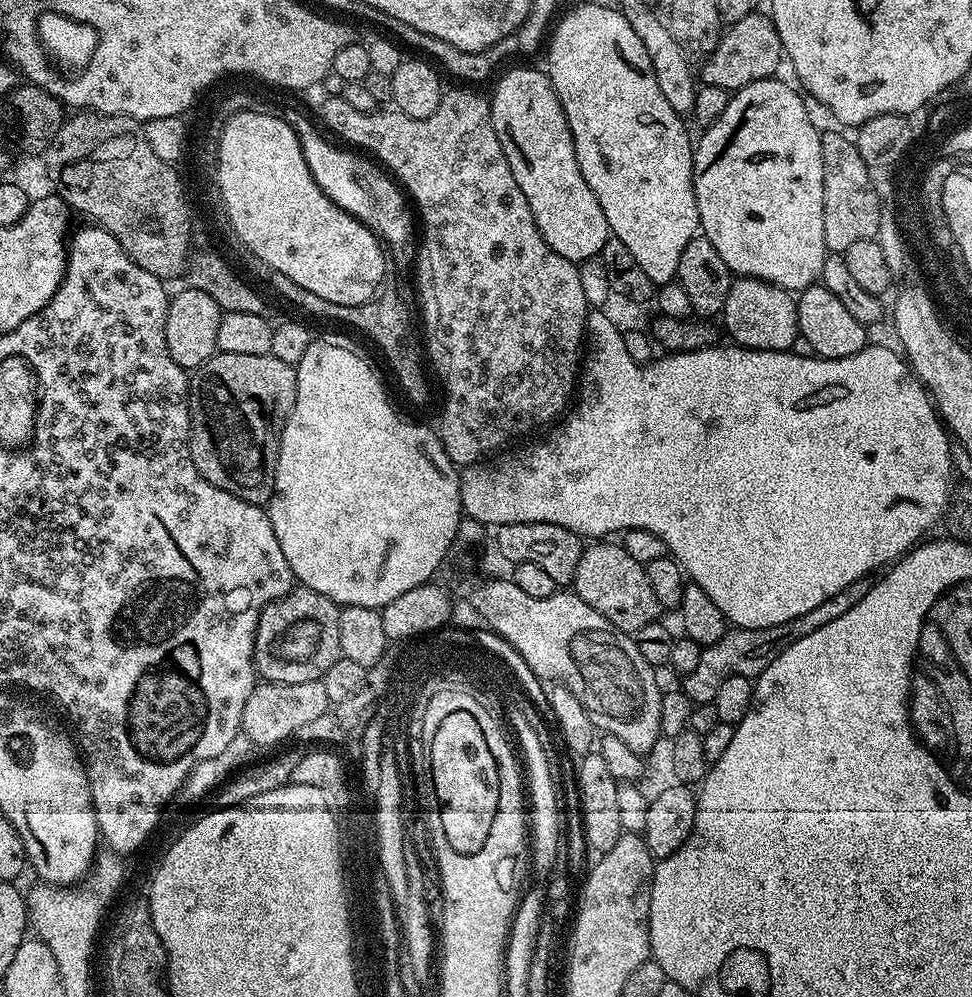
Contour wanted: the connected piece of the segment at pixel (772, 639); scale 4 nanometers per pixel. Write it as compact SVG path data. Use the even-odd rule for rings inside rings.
M868 578L854 582L850 586L846 586L846 590L838 590L838 594L834 594L834 598L826 598L826 602L822 602L822 606L814 606L814 610L809 610L808 613L802 614L790 622L782 622L769 628L729 627L728 633L722 638L718 638L718 642L704 648L702 658L698 658L697 668L690 670L683 677L682 690L691 698L693 705L710 704L714 694L718 694L718 686L722 686L722 682L726 678L731 676L759 678L772 665L774 658L778 658L778 654L782 654L782 650L794 646L794 642L798 642L798 638L806 638L806 634L814 634L814 630L822 630L822 626L826 626L826 622L834 622L834 618L842 618L842 614L846 614L846 610L858 606L858 602L862 602L862 598L866 598L872 585L873 581Z

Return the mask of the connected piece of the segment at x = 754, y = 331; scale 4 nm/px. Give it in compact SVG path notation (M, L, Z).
M752 276L733 279L730 294L726 294L723 320L725 330L742 348L756 348L759 352L786 352L798 340L796 300L793 293Z

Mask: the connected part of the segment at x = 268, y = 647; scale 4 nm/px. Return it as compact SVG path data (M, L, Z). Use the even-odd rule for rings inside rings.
M303 586L293 587L292 591L287 592L282 598L271 600L262 610L262 614L258 618L258 626L256 627L256 637L254 638L254 650L252 651L252 665L256 667L257 677L261 681L270 684L289 684L290 682L314 682L320 680L326 674L326 670L330 670L330 666L334 666L334 662L340 659L340 643L338 642L338 614L340 608L331 600L322 594L318 594L314 590Z

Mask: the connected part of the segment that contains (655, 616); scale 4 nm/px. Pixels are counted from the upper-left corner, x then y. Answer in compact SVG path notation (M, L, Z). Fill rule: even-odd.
M589 543L578 562L578 570L574 570L571 587L586 606L594 606L602 618L623 632L635 634L642 630L642 626L655 624L661 619L662 606L654 594L654 586L650 586L648 569L626 554L623 543Z

